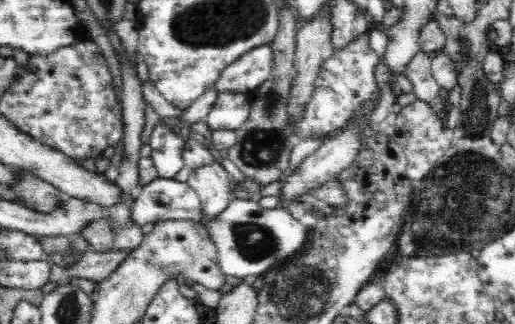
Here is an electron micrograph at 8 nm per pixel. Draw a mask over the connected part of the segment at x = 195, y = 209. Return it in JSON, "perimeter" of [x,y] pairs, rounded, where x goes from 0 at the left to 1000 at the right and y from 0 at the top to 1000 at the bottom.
{"perimeter":[[[307,549],[274,577],[252,673],[274,707],[282,688],[324,676],[400,682],[392,623],[369,568]]]}

